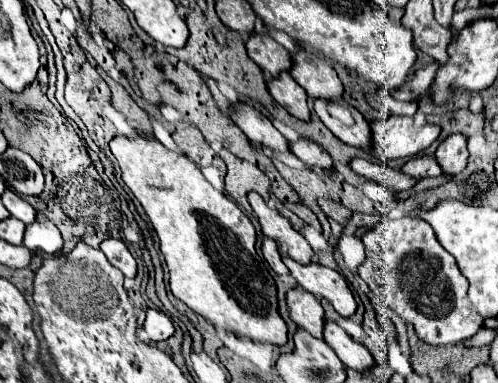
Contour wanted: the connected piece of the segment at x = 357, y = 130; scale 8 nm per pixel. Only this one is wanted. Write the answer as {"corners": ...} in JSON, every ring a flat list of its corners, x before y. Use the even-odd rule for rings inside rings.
{"corners":[[314,100,314,112,326,124,326,128,336,138,340,138,342,142,346,142,350,146,356,146,356,148,368,148,368,144,370,144,370,126,356,108,350,108,352,118,354,118,352,126,344,126,340,120,332,118,326,110,326,100]]}

